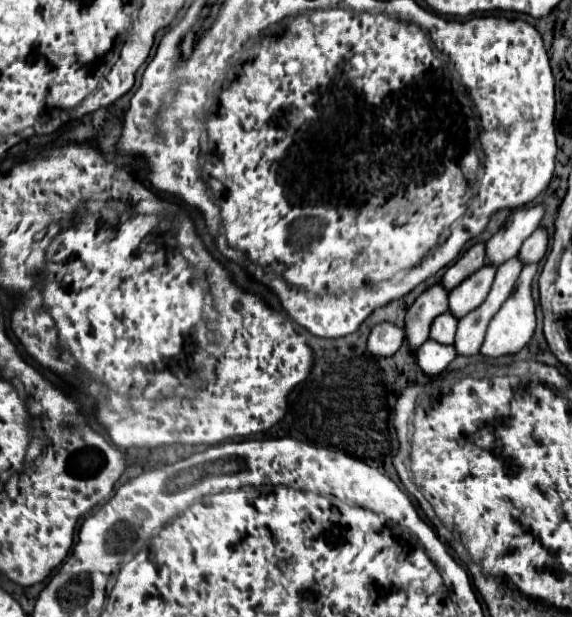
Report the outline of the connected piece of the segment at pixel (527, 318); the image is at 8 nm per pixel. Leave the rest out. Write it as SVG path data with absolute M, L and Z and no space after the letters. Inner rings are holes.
M526 265L522 269L512 295L506 299L502 309L490 321L488 331L486 331L486 339L484 339L482 349L480 349L480 353L484 357L498 359L504 355L514 355L532 339L534 329L536 329L536 313L534 313L534 301L532 301L532 279L534 279L536 271L538 271L538 265Z

